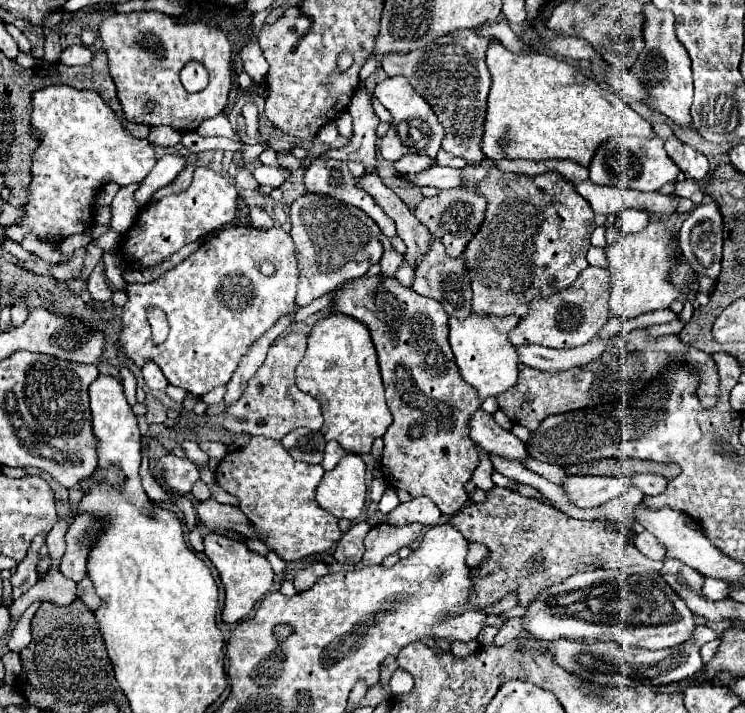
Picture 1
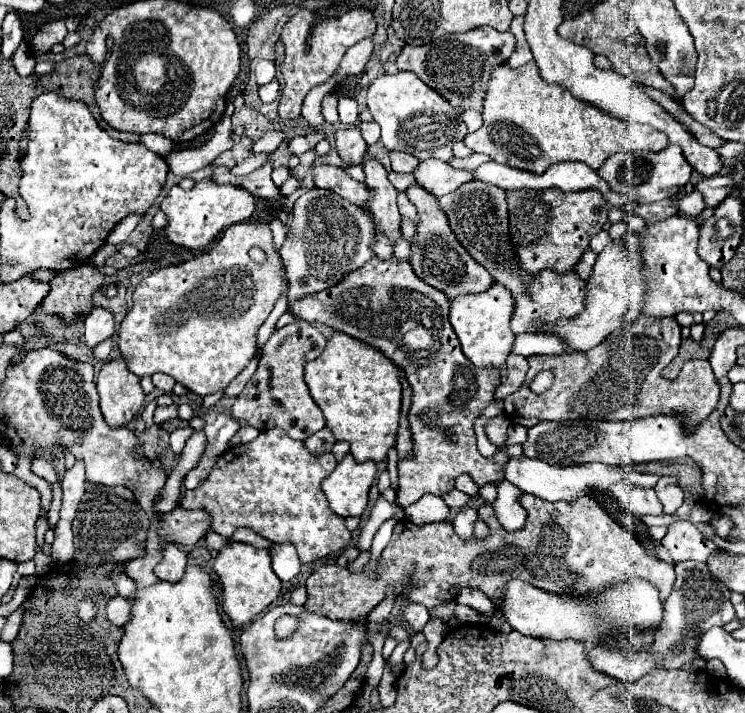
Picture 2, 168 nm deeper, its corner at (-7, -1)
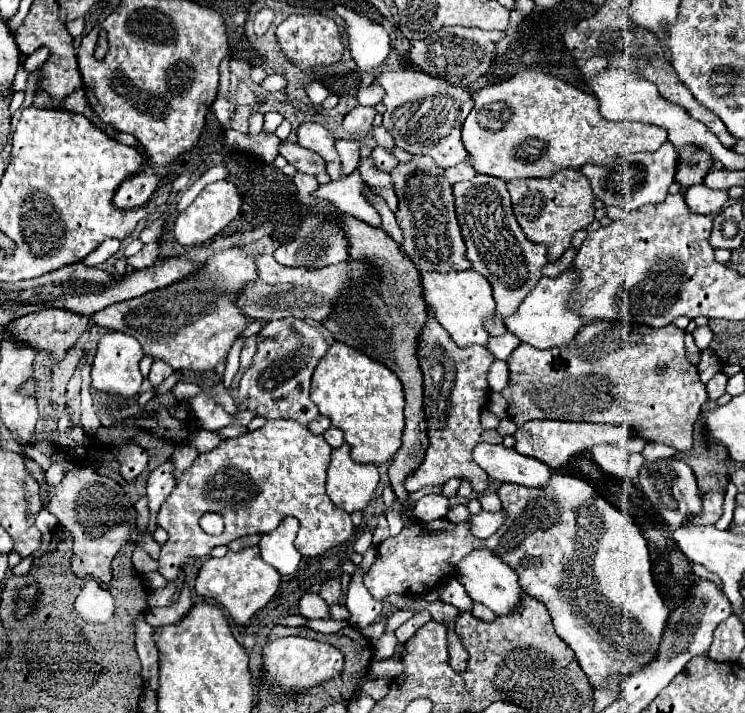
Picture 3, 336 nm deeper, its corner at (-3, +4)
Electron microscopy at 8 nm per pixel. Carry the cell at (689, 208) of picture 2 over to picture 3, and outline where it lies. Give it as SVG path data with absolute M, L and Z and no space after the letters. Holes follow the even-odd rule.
M705 184L691 186L685 192L685 202L695 214L719 214L729 202L729 190L713 190Z

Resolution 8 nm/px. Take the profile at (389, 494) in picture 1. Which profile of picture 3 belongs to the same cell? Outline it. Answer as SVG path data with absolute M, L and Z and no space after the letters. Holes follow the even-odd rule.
M357 566L357 574L353 576L351 584L349 584L349 594L347 594L347 610L351 612L349 624L355 628L367 628L369 624L373 624L379 614L381 614L383 604L379 600L375 600L369 590L363 586L363 576L361 576L361 568Z

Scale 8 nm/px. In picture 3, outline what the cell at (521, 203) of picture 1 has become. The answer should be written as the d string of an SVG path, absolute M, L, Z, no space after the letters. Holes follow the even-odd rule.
M559 170L551 178L527 178L527 180L511 180L507 182L515 216L519 226L533 242L541 242L547 246L547 260L555 262L571 242L573 232L585 228L595 220L593 208L593 192L589 188L587 178L579 170Z

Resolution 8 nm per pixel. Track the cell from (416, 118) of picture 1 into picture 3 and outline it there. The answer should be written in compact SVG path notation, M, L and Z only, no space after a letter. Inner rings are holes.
M413 68L381 72L375 82L387 92L383 98L383 104L387 106L383 126L387 126L399 148L407 150L409 154L427 154L443 168L457 166L465 160L459 134L463 118L467 118L473 108L473 98L467 88L451 86L449 82L443 82L443 78L433 78Z

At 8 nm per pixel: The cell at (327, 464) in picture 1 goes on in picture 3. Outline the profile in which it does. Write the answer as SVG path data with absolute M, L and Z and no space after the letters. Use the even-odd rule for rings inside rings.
M331 426L323 436L325 436L325 440L327 440L327 444L331 448L337 448L339 444L343 444L343 432L339 428L335 428L335 426Z

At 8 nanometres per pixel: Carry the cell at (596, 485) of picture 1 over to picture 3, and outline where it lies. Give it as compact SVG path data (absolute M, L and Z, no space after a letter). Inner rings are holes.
M477 444L473 458L493 480L499 482L531 488L547 484L547 478L551 478L553 474L553 470L549 466L543 466L543 462L521 456L519 452L505 448L503 444Z

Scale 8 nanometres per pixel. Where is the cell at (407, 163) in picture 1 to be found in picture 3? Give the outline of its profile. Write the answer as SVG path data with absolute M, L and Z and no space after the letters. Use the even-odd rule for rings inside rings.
M375 126L375 130L373 130L373 138L377 140L379 146L383 146L383 148L387 148L387 150L393 150L393 146L395 146L393 136L391 136L383 126Z

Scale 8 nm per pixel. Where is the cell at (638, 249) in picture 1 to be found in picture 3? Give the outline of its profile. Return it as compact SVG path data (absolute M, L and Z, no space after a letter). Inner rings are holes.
M563 272L557 278L539 278L537 286L525 296L517 312L503 320L507 332L535 348L555 348L571 342L571 338L585 322L575 320L571 310L563 310L563 302L567 302L567 290L571 290L571 272Z

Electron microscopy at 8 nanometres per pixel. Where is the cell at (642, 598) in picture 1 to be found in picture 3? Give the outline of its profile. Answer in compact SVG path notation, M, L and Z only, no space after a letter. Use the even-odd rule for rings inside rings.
M477 548L471 550L459 564L457 564L457 580L463 584L463 588L467 590L467 594L475 600L485 604L487 608L491 608L497 616L509 614L513 610L513 606L519 604L521 596L525 596L525 592L521 590L519 582L517 582L517 574L491 550L485 548Z

